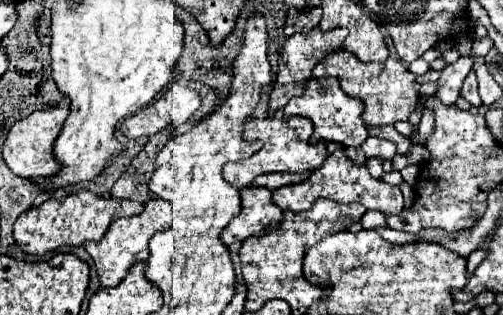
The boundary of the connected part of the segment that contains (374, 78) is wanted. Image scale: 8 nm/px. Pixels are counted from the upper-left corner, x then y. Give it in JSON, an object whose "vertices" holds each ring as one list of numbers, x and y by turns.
{"vertices":[[340,48,330,52,322,60,322,64,328,76,336,76,340,80,340,86,348,96,360,98,364,102,362,120,366,126,384,126,394,124,398,120,408,120,408,116,416,108,420,84,416,82,416,76,400,60,388,58,384,66,378,66,374,62,364,64,352,52]]}

